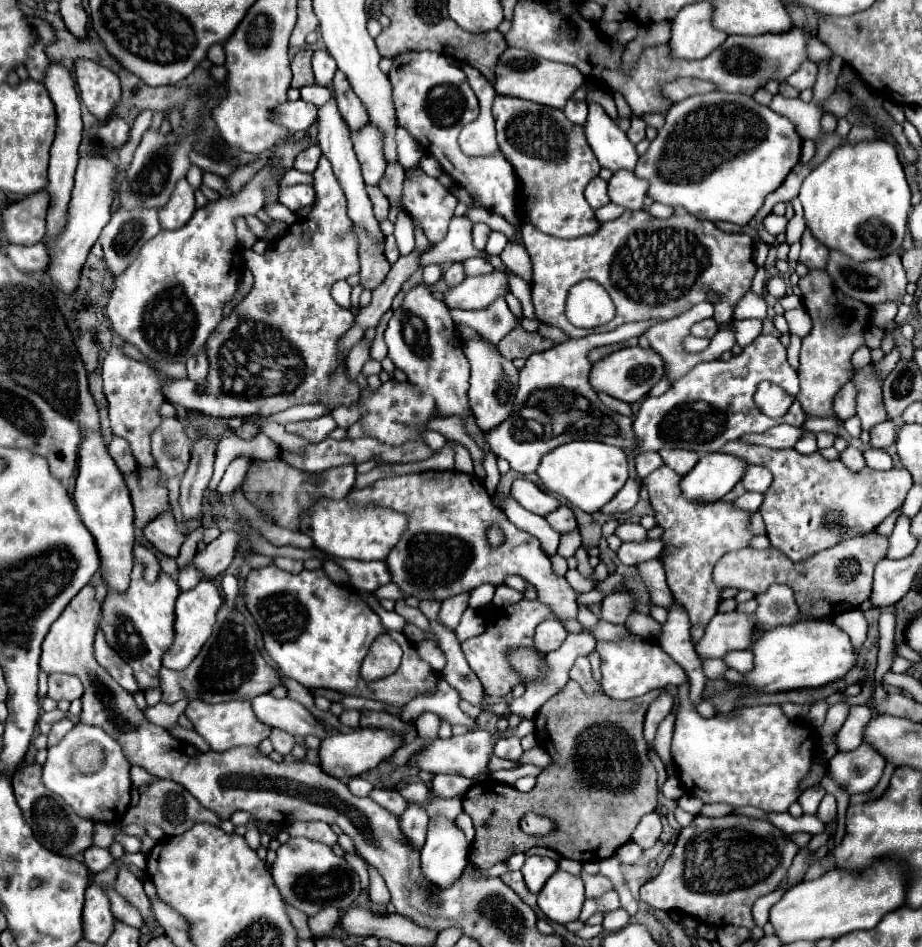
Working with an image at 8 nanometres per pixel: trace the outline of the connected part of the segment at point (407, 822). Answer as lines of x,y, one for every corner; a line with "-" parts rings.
408,804
408,810
400,818
400,828
402,828
402,834
408,838
408,842
416,850
422,850
426,832
428,832
428,822
426,822
426,812
420,806

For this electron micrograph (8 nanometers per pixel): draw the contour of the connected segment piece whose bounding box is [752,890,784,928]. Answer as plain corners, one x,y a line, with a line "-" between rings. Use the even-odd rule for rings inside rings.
774,890
774,892
770,892
770,894
762,896
762,898
758,898
758,900
754,902
752,916
754,916
756,926
760,926
760,928
762,928
762,926
768,922
768,910
770,910
770,906
772,906
772,904
776,904
776,902
782,898
782,894
784,894
784,890

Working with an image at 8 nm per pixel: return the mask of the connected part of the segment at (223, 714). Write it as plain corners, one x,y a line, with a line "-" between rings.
192,700
192,702
188,702
184,714
194,724
194,730
216,752
224,752
234,746
258,746
272,732
270,726
266,726
254,718
254,714
250,710
250,702
246,702
246,700
230,700
230,702
222,702
222,704
206,704
206,702

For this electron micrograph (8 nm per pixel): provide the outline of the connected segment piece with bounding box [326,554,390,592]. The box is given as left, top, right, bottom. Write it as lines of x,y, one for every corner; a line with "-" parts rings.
330,554
326,556
336,560
350,574
350,584
358,590
376,592
380,586
390,582
390,572
386,568
386,562
360,562
350,558
336,558

